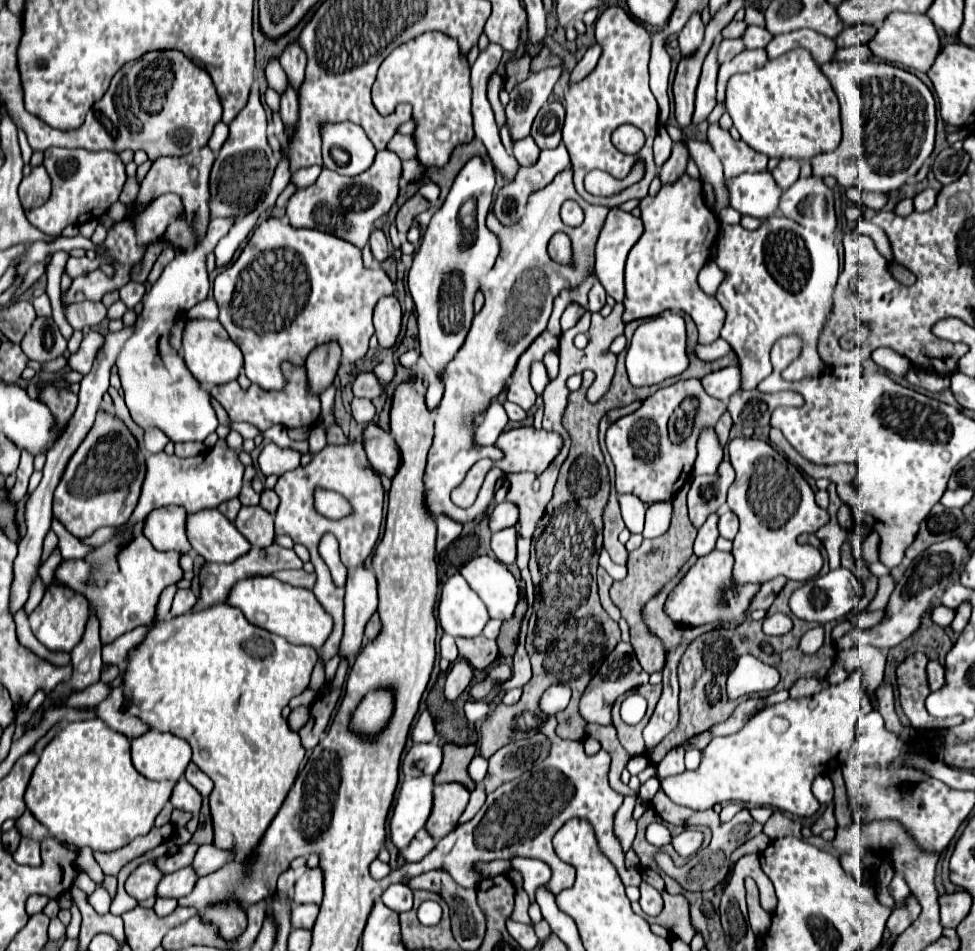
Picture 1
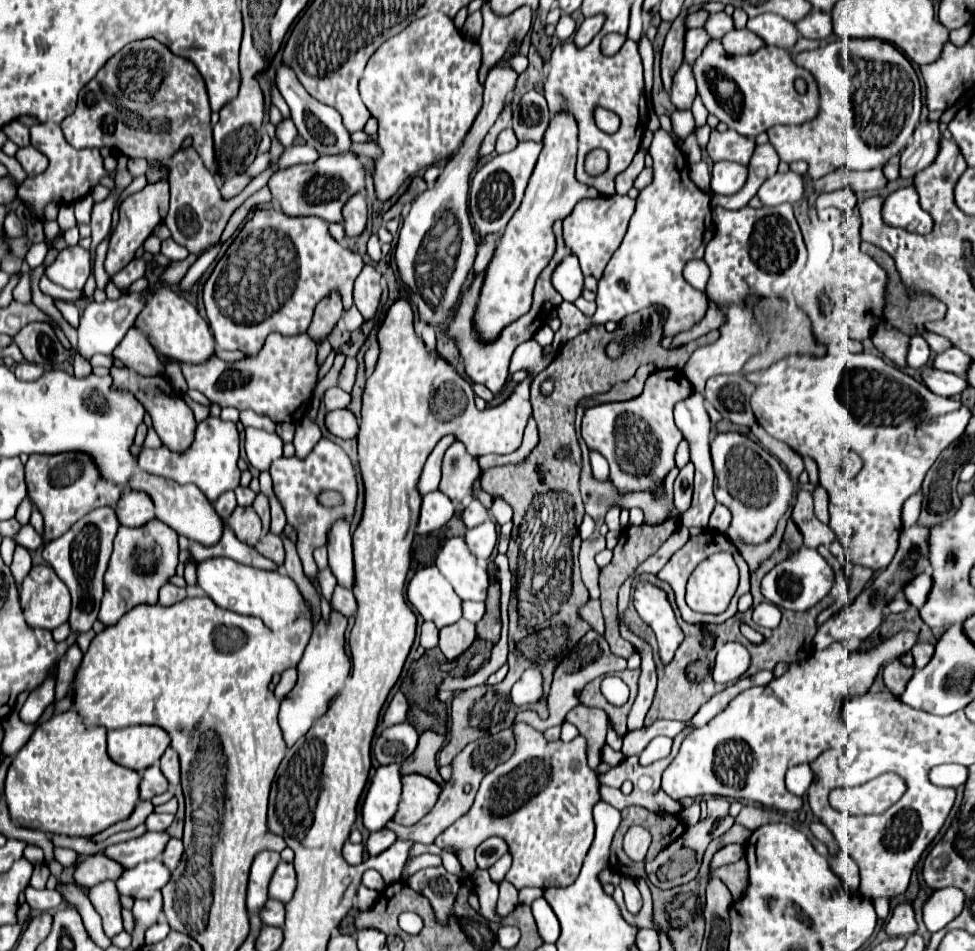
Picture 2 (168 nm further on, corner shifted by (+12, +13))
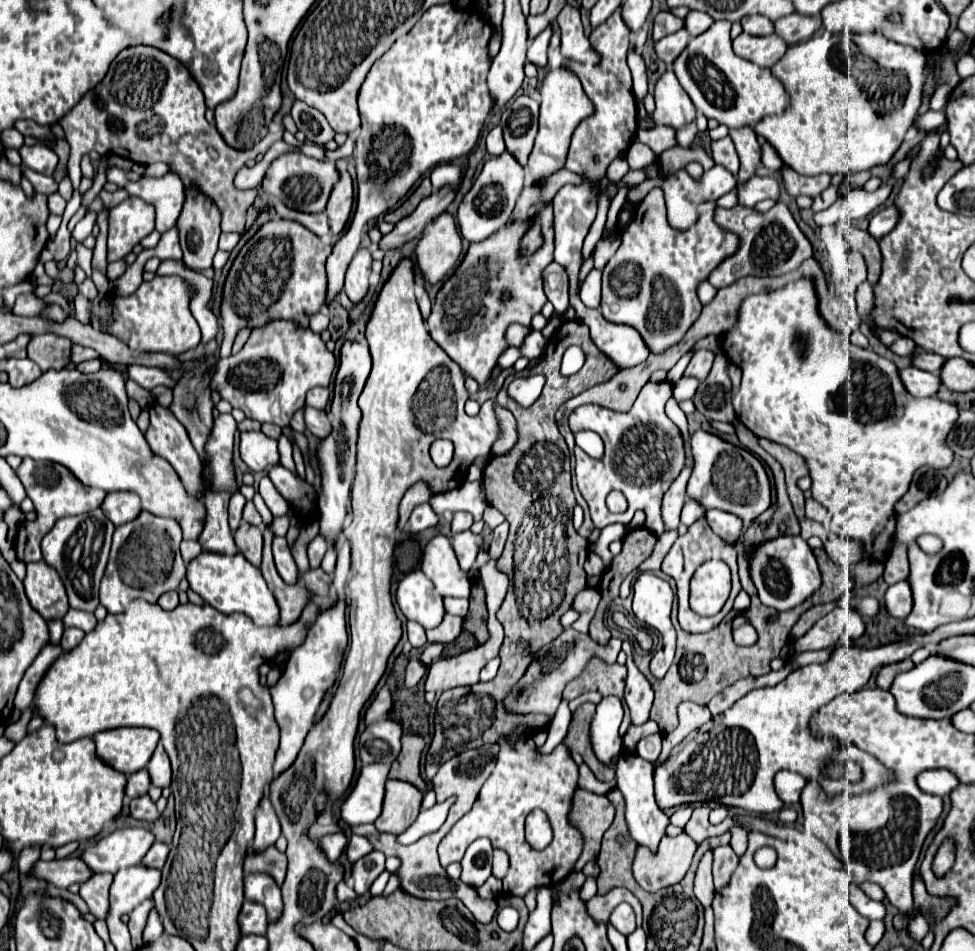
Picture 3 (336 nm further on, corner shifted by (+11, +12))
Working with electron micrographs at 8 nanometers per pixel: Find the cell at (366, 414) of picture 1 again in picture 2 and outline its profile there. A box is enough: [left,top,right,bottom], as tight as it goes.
[324,388,350,410]

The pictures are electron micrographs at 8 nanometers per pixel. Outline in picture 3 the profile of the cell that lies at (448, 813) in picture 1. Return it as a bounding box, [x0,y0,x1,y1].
[375,781,423,833]

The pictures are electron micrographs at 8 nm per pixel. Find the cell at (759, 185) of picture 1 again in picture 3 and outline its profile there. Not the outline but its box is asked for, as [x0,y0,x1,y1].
[627,167,737,231]

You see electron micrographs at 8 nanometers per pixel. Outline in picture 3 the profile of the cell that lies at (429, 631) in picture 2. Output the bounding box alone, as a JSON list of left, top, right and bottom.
[405,621,427,647]

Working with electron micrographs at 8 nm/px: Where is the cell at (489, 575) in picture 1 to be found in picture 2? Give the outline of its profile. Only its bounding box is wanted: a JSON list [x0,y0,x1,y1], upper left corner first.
[436,538,490,600]

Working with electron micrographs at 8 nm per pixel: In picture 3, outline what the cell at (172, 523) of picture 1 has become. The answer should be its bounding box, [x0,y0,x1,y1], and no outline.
[101,493,141,525]

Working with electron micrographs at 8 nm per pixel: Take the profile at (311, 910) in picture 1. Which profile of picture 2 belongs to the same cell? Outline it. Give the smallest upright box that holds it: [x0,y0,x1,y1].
[264,900,286,926]

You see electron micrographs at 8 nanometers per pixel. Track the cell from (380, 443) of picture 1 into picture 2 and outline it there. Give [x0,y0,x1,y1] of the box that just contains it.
[326,408,360,440]

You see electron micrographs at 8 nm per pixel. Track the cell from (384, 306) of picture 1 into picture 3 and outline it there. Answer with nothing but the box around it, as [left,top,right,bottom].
[345,247,371,303]

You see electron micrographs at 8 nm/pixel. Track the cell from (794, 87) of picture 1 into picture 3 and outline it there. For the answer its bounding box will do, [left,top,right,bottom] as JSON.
[673,21,787,127]

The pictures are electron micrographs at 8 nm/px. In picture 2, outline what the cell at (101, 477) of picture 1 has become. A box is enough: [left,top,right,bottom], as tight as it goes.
[26,452,122,542]

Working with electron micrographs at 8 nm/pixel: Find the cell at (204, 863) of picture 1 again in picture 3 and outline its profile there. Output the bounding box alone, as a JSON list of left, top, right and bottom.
[143,841,169,869]

